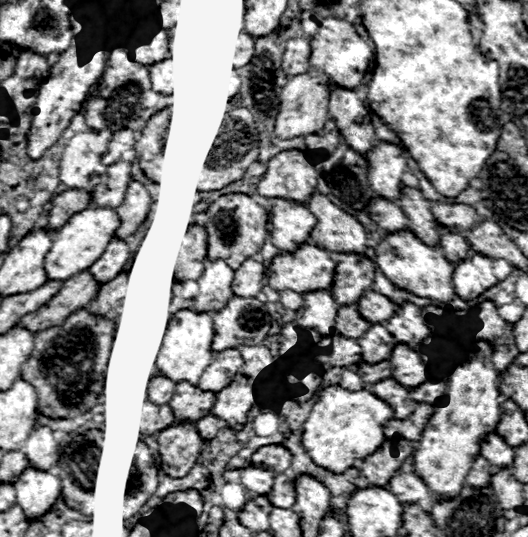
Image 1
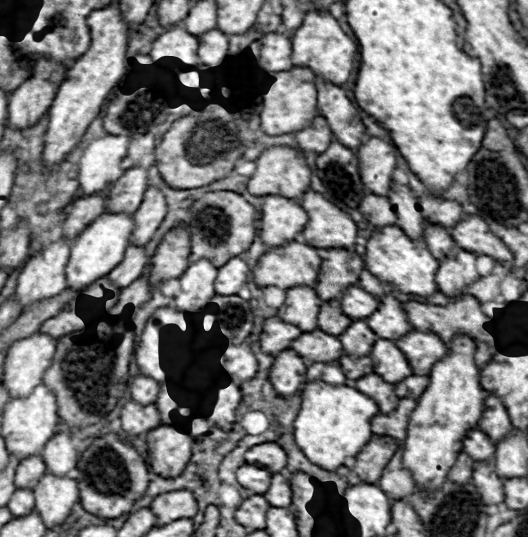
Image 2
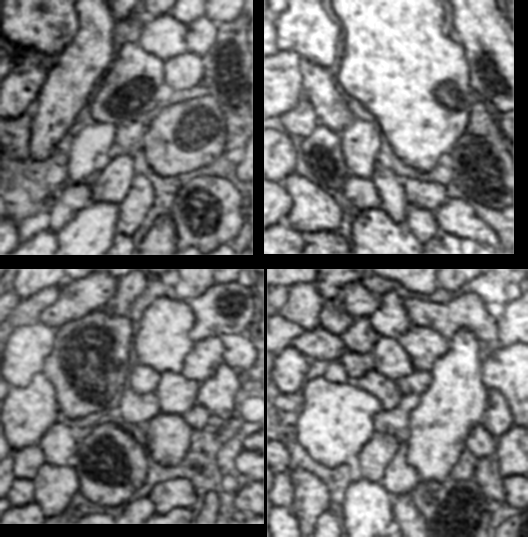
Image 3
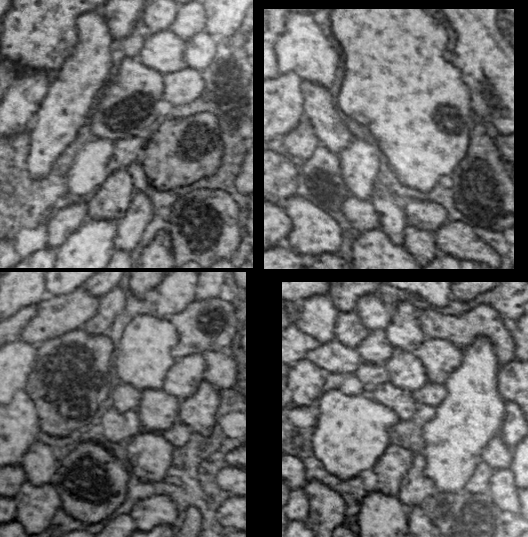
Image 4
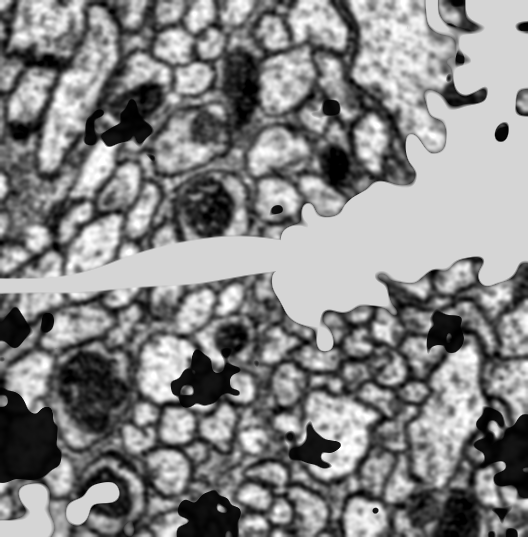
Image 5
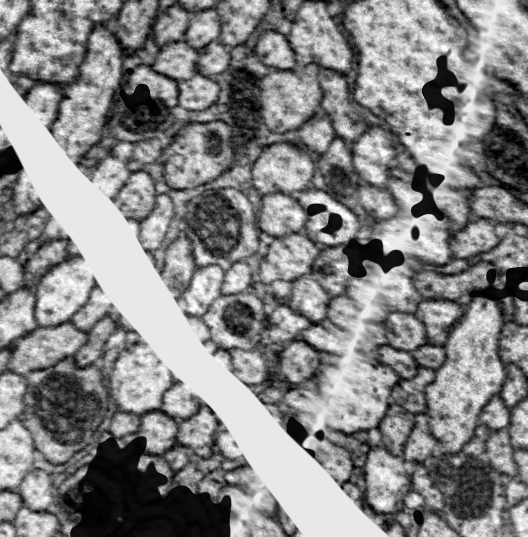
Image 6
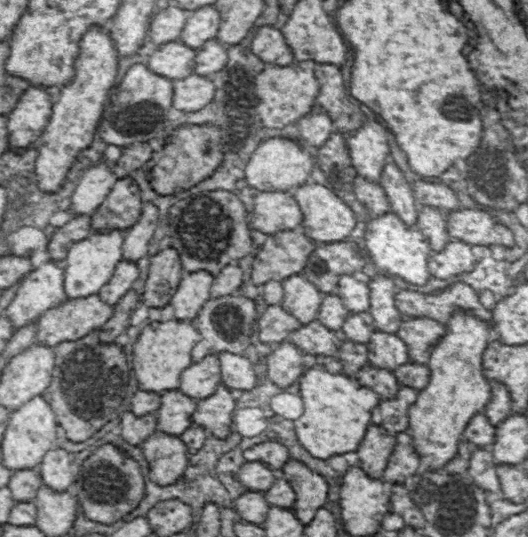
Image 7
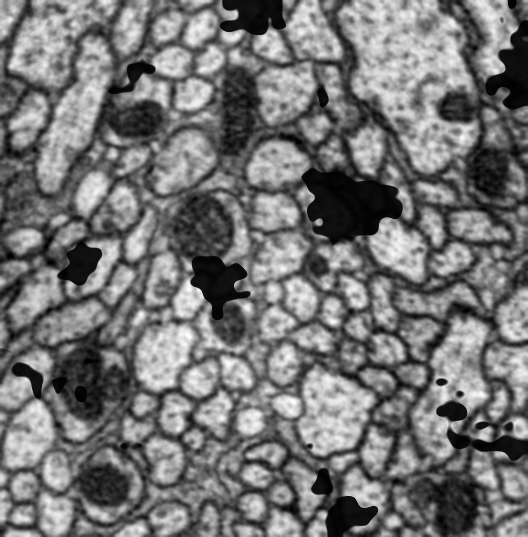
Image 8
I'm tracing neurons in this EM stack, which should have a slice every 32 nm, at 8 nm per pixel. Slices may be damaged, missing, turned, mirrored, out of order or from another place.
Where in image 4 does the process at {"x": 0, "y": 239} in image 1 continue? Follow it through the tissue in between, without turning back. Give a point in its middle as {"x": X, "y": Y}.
{"x": 0, "y": 257}

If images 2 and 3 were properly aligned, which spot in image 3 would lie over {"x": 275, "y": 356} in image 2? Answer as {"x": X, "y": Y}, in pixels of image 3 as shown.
{"x": 277, "y": 355}

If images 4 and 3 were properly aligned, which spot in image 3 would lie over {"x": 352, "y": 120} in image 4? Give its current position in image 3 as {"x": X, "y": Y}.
{"x": 351, "y": 96}

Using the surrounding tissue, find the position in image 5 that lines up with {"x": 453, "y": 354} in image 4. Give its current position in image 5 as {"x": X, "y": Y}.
{"x": 436, "y": 353}

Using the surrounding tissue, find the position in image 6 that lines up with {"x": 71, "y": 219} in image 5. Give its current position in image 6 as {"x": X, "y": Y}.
{"x": 44, "y": 255}

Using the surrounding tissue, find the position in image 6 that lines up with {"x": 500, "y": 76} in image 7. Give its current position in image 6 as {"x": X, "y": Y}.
{"x": 509, "y": 62}

